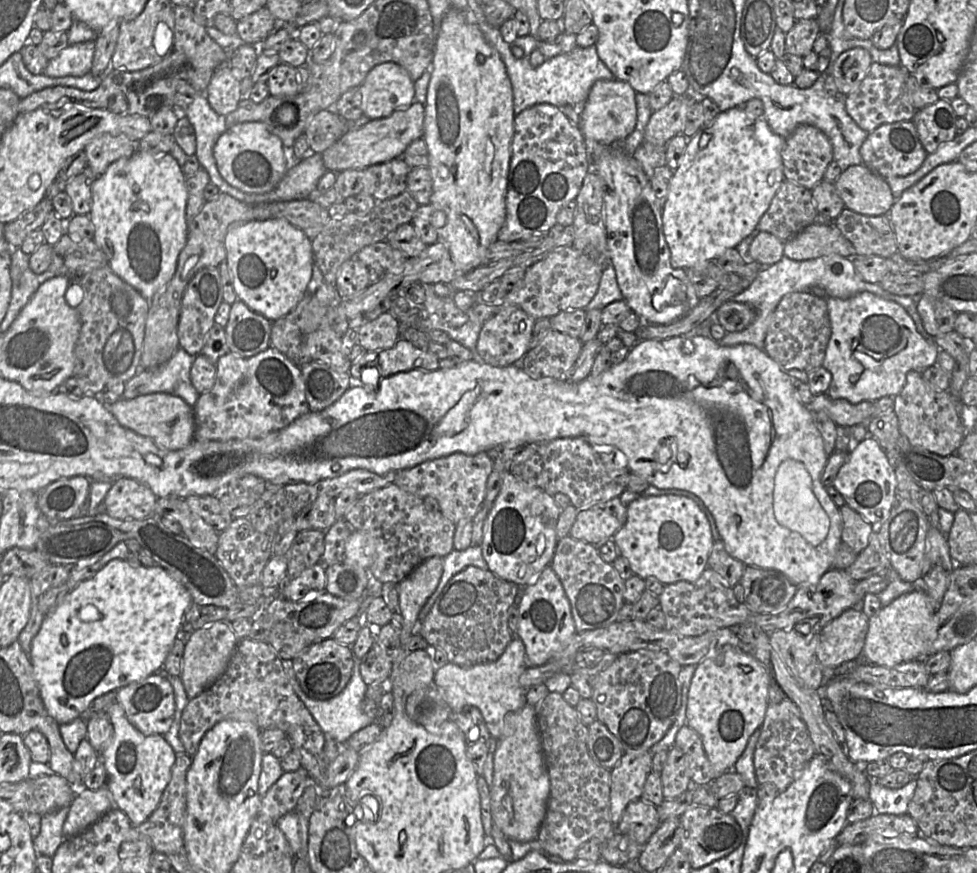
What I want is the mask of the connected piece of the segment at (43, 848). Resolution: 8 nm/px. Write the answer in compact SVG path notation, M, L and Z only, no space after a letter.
M63 807L55 811L41 815L41 828L34 838L34 847L38 855L52 857L60 844L64 841L63 825L69 807Z

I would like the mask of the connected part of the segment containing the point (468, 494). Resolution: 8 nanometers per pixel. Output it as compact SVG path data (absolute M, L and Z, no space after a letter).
M455 452L397 471L393 483L421 499L428 496L435 498L438 501L440 512L456 525L463 519L473 520L484 504L486 485L492 469L493 462L487 452L475 455Z

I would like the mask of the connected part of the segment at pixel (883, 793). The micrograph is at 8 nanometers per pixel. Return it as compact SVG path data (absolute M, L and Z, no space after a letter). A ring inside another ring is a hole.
M913 778L902 788L890 789L879 784L877 780L871 779L869 799L875 813L895 816L907 814L916 785L916 778Z

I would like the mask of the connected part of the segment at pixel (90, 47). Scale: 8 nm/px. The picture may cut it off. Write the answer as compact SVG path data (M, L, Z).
M95 40L70 44L49 63L44 74L49 77L83 76L91 71Z

